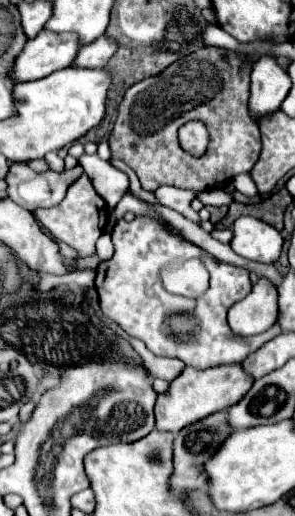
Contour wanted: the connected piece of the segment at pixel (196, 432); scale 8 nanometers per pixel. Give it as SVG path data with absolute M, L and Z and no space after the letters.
M213 413L203 421L187 425L175 435L173 443L173 477L171 477L171 491L193 491L193 489L207 489L207 475L201 471L203 463L219 449L225 437L231 433L225 413Z

